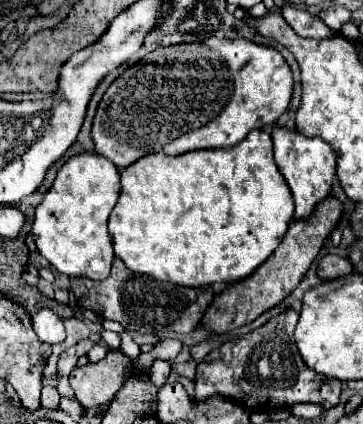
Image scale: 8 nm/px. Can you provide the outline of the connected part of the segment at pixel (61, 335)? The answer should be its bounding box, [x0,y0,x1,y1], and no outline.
[32,309,66,343]

